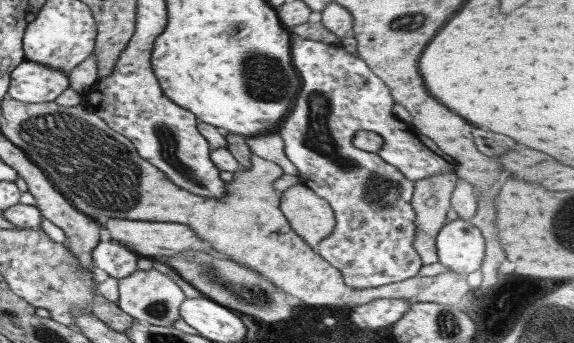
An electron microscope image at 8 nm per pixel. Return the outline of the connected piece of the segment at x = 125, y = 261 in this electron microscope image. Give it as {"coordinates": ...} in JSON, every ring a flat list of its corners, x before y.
{"coordinates":[[100,240,94,249,91,249,91,256,93,267,100,267,117,280,128,277,138,270,138,253,112,240]]}

